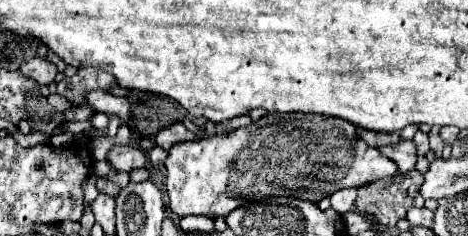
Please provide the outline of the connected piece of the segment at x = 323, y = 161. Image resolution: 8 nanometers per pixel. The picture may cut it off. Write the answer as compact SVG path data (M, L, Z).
M267 113L249 127L239 127L229 133L211 135L199 141L177 143L169 149L165 161L167 167L167 193L169 207L179 217L185 215L207 215L219 217L229 215L241 207L241 203L257 201L269 195L293 195L311 203L319 203L323 197L347 187L363 187L377 179L389 179L397 173L396 163L382 155L377 148L369 147L355 131L355 125L343 119L307 115L307 113Z

